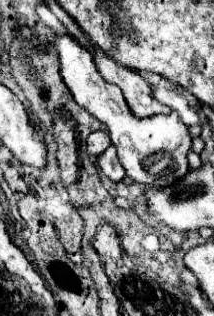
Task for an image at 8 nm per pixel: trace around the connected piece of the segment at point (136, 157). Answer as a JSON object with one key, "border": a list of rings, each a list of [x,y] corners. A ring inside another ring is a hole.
{"border":[[[55,32],[53,48],[65,86],[71,90],[77,104],[81,104],[89,114],[99,118],[109,128],[111,142],[117,148],[117,156],[125,166],[129,178],[149,186],[169,186],[169,182],[175,182],[177,178],[181,178],[181,174],[185,174],[185,170],[189,170],[187,152],[191,148],[191,136],[187,132],[187,126],[177,118],[177,112],[171,112],[167,116],[159,114],[143,120],[133,118],[129,106],[125,106],[125,98],[119,86],[107,82],[97,72],[89,50],[83,48],[71,34]],[[167,158],[169,162],[165,162]]]}

